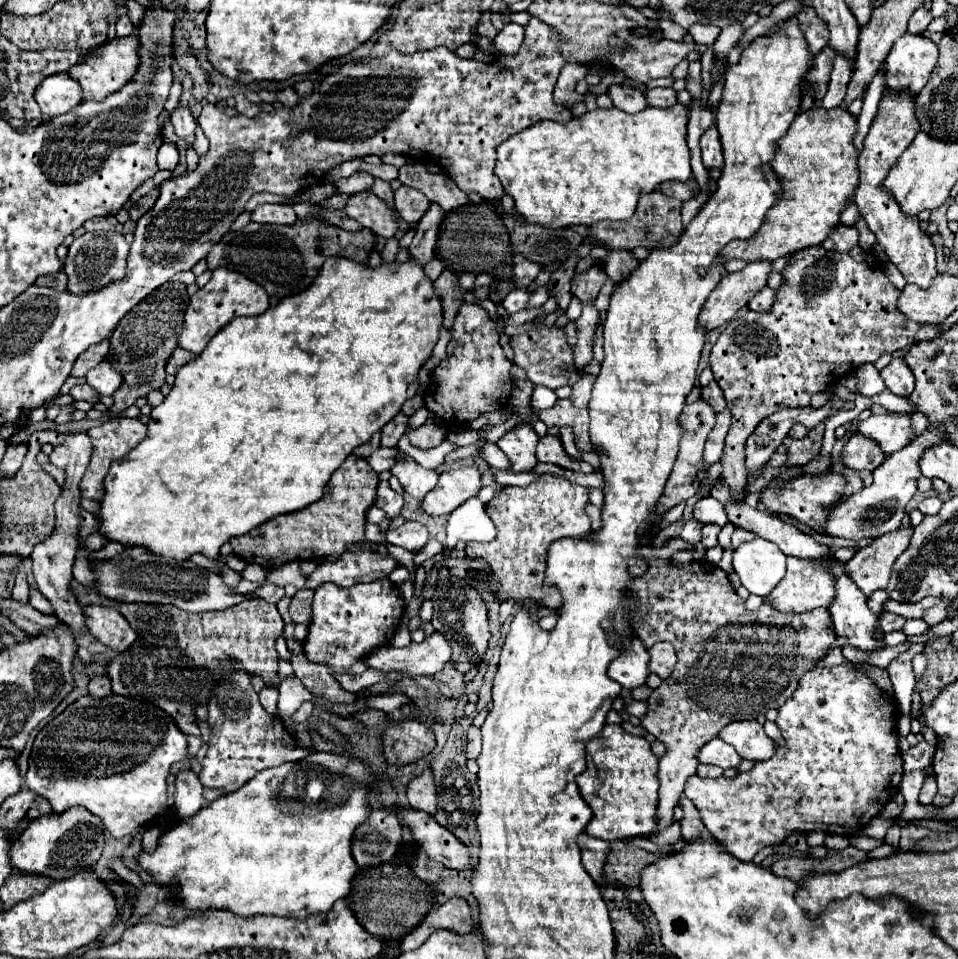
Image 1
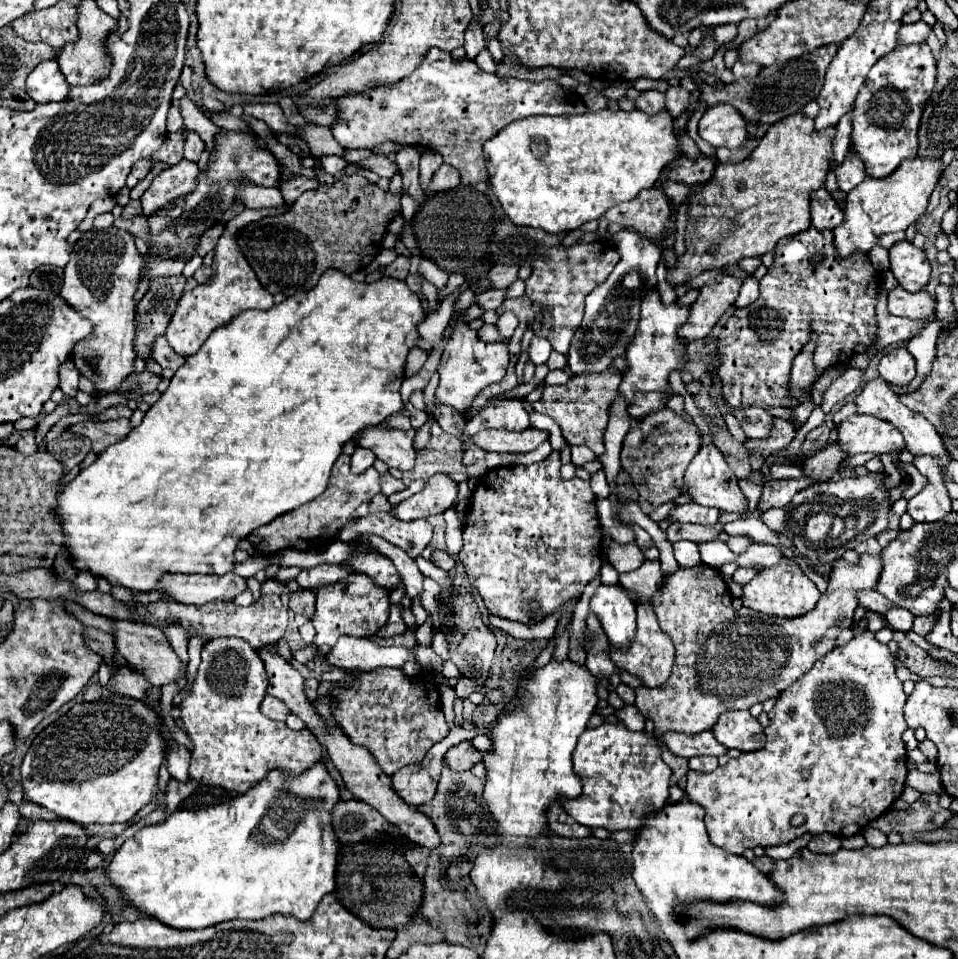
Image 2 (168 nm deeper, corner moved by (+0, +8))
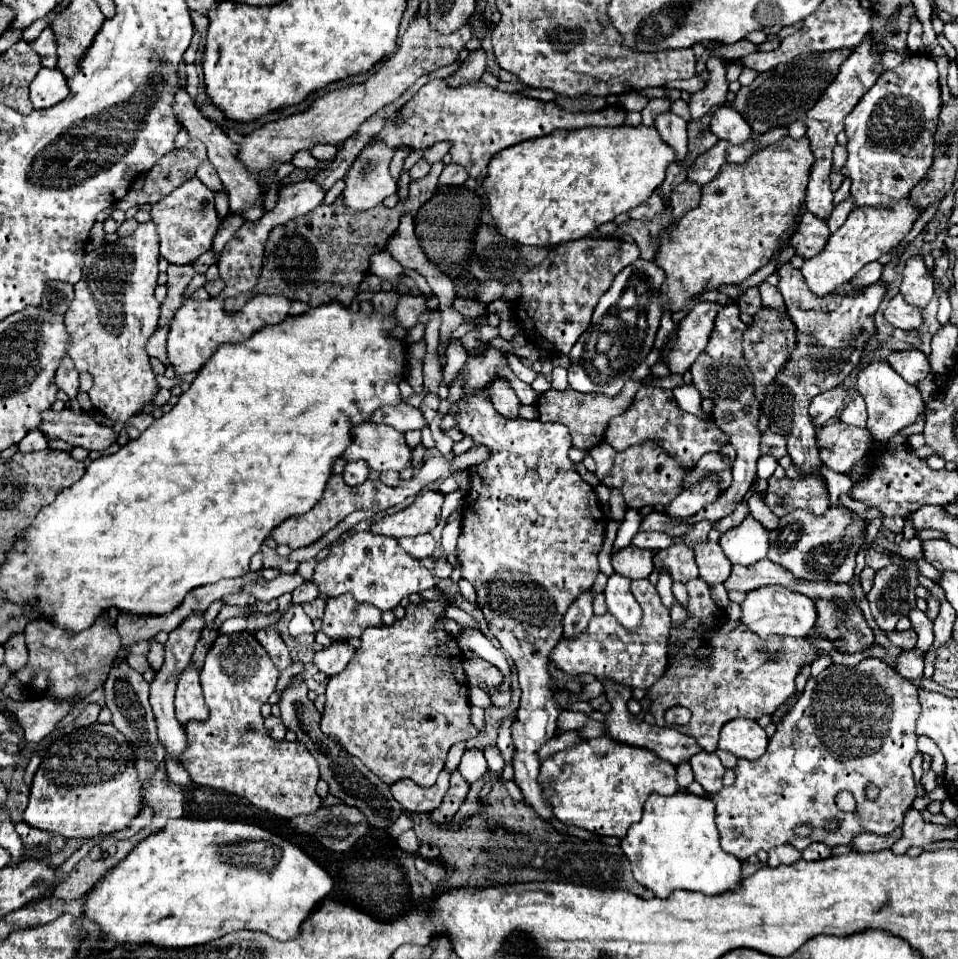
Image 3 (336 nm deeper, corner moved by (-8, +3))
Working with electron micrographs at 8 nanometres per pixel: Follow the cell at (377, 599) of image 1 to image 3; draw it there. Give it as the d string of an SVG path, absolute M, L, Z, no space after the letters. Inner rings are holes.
M352 593L326 599L322 631L334 641L360 637L368 627L380 627L382 611L370 603L360 603Z

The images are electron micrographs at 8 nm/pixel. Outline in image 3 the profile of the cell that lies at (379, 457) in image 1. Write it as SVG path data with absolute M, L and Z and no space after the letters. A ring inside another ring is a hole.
M354 461L354 463L348 463L344 467L344 481L348 485L358 485L358 483L364 483L368 479L368 473L370 473L370 467L364 465L364 461Z

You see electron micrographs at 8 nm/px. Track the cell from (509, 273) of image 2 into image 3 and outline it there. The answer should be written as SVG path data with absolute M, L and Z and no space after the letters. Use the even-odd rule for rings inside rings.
M484 281L484 283L478 287L478 299L480 299L480 301L486 301L486 303L492 303L492 301L496 301L496 299L502 299L506 287L508 287L506 283Z

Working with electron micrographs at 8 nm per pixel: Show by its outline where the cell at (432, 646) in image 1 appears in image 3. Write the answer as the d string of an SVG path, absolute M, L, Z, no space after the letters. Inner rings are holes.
M336 641L330 647L326 647L314 655L314 665L322 673L332 677L332 675L342 673L350 659L352 659L352 645L348 641Z

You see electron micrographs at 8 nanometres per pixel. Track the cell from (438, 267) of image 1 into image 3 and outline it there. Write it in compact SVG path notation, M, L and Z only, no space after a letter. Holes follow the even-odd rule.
M402 295L400 303L396 307L398 323L406 329L414 327L418 323L418 317L428 313L428 297L426 295Z

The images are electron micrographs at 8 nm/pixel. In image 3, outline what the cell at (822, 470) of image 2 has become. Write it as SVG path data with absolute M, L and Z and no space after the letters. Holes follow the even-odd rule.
M806 475L800 479L770 477L764 501L774 515L782 517L800 507L812 509L814 513L822 513L830 507L828 499L828 485L824 477Z

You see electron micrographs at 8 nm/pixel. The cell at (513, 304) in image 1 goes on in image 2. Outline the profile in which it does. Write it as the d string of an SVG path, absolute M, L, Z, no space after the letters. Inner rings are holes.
M486 290L486 292L480 292L480 294L476 294L474 304L482 306L484 310L496 310L502 304L502 300L504 300L504 292L506 290Z

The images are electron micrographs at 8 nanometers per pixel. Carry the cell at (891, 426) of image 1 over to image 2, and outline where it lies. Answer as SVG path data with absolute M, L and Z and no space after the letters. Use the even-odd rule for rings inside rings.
M854 414L836 426L838 444L846 456L856 456L860 452L874 452L876 456L892 450L904 450L906 442L902 434L886 420L876 420L874 416Z

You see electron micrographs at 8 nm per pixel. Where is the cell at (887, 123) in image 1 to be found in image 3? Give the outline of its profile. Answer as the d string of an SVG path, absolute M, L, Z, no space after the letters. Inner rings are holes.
M920 255L910 257L906 261L900 293L908 303L914 303L916 307L926 307L934 295L934 277L928 273L924 261Z

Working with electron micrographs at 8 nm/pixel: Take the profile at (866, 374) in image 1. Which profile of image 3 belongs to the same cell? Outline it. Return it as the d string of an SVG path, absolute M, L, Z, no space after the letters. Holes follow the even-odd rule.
M836 385L820 393L810 405L810 415L814 417L814 421L822 427L826 421L836 417L838 411L842 409L842 399L846 399L846 395L848 395L848 389L844 385Z

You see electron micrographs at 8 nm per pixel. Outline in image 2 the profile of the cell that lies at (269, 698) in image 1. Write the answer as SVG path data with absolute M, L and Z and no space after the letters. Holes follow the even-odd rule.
M266 696L266 698L262 700L260 712L262 712L264 716L268 716L270 720L276 720L276 722L284 722L286 716L290 714L290 710L288 710L280 700L276 700L274 696Z

